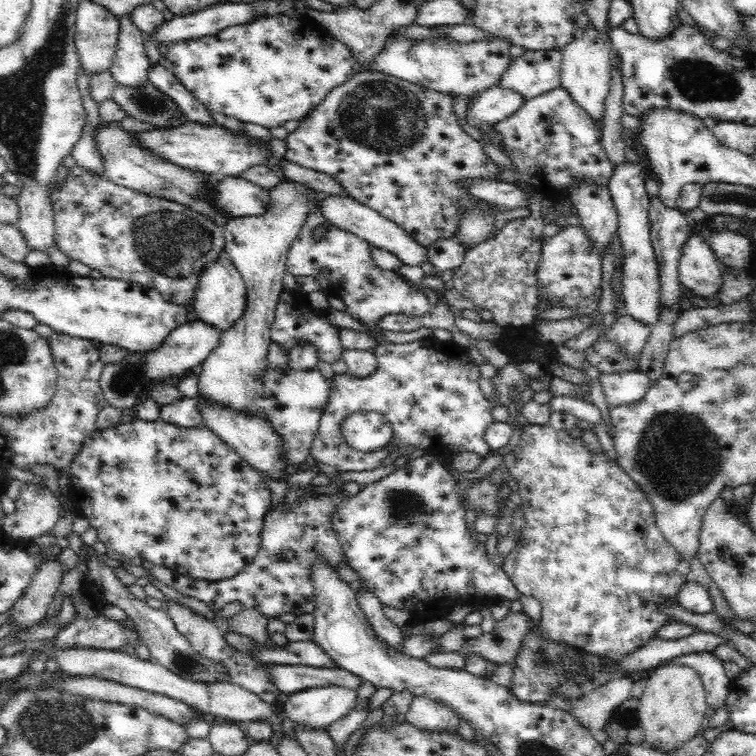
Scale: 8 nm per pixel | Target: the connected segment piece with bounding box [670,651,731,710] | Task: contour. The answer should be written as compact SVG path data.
M692 652L670 660L672 664L688 666L698 673L702 681L710 710L724 707L730 692L731 680L726 677L722 660L714 652Z

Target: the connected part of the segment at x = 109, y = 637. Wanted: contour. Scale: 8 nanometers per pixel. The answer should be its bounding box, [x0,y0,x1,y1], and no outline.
[53,614,139,651]

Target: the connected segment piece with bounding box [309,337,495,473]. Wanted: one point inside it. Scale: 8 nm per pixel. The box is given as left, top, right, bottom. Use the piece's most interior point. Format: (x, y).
(428, 390)

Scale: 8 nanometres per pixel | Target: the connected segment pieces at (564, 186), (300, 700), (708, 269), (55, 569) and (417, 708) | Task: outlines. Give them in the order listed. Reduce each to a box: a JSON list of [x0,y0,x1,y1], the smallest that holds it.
[[491,86,614,214],[283,687,359,731],[678,232,721,298],[9,556,63,630],[403,697,460,733]]

